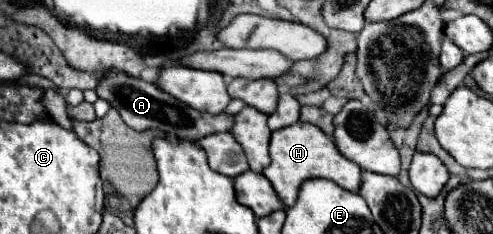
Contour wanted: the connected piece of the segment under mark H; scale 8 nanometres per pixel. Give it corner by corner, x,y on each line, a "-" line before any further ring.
296,123
296,125
284,127
280,131
274,131
272,139
270,139
270,157
272,157
272,163
264,169
264,175
288,207
292,207
296,203
302,181
308,181
314,177
330,179
346,191
354,191
354,193
360,191
362,169
354,161
346,159
334,147
334,141
324,131
316,129
314,125

